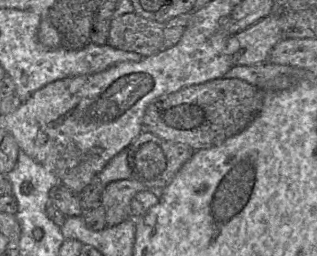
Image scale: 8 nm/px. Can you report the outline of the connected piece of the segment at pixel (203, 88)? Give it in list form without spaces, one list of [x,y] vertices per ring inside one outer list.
[[[238,78],[214,79],[154,99],[143,117],[144,131],[200,150],[215,147],[242,132],[262,109],[265,92]]]

